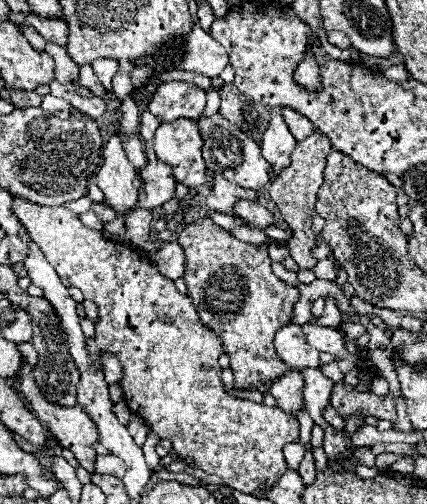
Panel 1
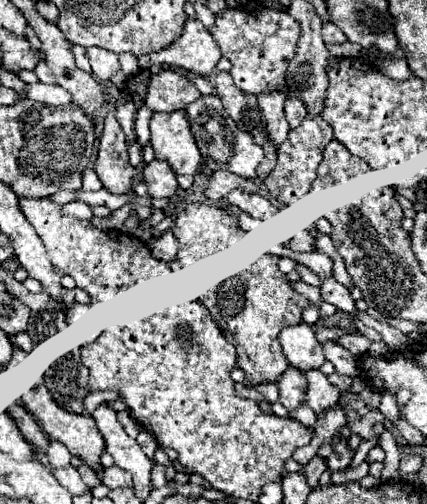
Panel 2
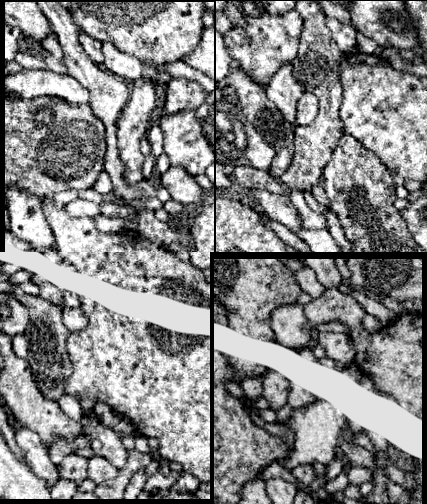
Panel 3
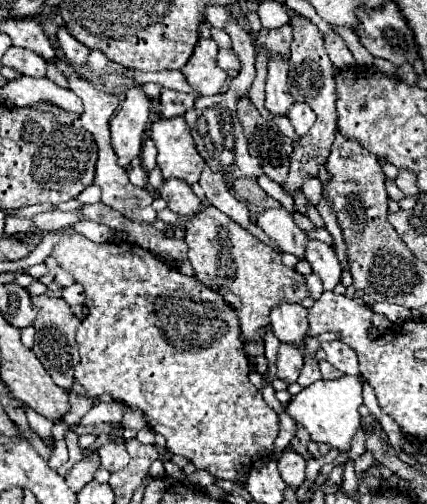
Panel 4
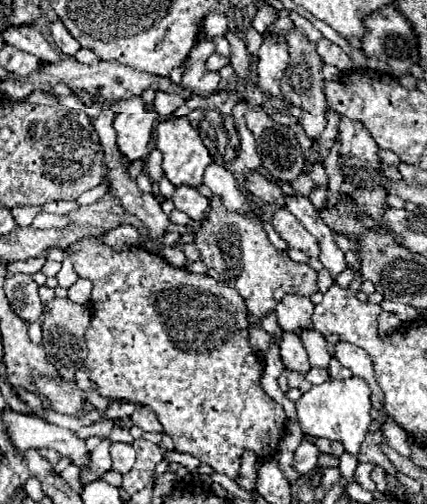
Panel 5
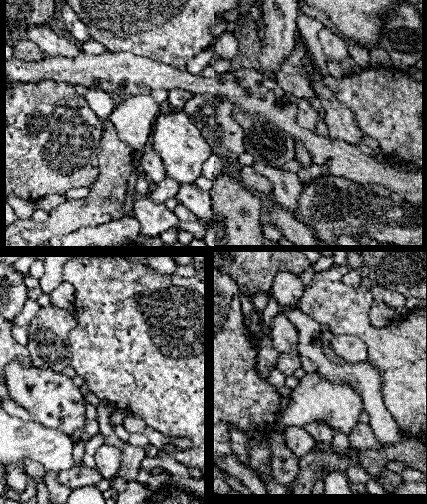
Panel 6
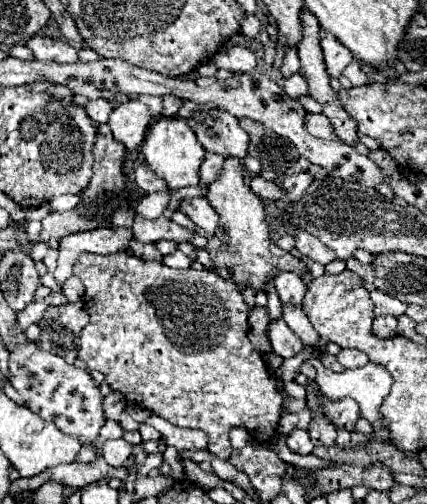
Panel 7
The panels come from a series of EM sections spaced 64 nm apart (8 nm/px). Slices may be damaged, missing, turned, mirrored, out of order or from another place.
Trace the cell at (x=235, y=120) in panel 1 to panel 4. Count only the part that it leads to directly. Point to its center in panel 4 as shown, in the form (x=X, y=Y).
(x=267, y=143)

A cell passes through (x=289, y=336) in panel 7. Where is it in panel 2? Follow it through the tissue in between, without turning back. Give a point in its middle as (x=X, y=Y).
(x=292, y=385)

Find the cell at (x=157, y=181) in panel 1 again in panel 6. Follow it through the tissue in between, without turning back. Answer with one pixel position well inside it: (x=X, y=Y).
(x=199, y=203)

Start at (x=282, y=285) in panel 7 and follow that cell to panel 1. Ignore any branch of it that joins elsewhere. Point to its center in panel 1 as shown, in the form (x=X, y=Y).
(x=291, y=344)

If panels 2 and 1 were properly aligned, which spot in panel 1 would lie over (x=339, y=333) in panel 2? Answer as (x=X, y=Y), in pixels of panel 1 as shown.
(x=332, y=322)

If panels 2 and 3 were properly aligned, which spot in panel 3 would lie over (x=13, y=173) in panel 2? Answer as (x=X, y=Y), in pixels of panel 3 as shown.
(x=29, y=170)

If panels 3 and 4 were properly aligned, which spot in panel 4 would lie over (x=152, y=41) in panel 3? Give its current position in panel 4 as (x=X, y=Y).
(x=144, y=50)

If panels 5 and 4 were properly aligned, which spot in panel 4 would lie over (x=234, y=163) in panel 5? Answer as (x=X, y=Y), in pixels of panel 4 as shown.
(x=227, y=163)

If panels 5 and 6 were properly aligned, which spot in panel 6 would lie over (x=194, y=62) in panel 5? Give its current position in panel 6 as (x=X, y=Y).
(x=207, y=56)

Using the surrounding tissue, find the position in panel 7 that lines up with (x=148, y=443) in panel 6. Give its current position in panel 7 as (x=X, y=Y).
(x=158, y=439)

